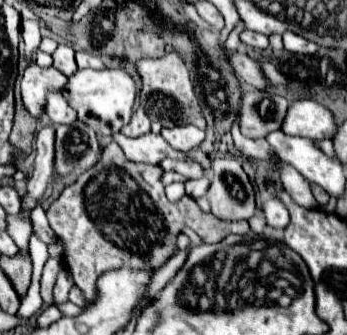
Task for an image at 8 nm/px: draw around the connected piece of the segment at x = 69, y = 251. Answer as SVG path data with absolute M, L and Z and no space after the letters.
M110 143L102 149L100 161L90 167L90 171L82 173L76 183L66 187L58 201L52 203L52 207L46 211L50 227L54 233L64 241L64 263L68 271L72 273L76 287L84 293L86 303L90 303L96 295L96 279L104 271L118 269L118 267L130 267L130 269L158 269L162 267L174 253L176 253L176 237L184 227L194 229L204 243L218 243L224 237L238 233L244 235L250 231L248 221L222 221L216 219L212 213L204 213L198 203L184 195L178 203L170 203L164 195L164 185L162 185L162 167L158 165L144 165L144 163L134 163L124 157L124 151L120 149L118 143Z

